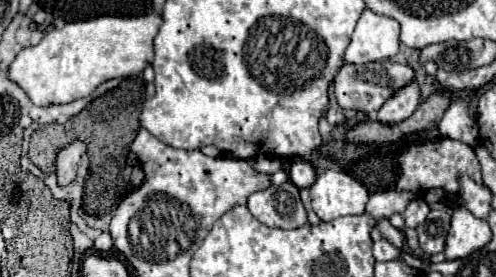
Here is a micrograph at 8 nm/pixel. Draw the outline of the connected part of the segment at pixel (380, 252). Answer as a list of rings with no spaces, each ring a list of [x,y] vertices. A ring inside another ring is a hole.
[[[380,239],[374,243],[374,259],[376,261],[400,259],[400,249],[396,249],[388,239]]]

